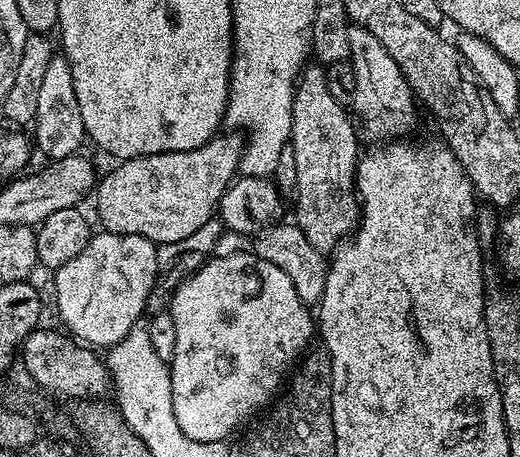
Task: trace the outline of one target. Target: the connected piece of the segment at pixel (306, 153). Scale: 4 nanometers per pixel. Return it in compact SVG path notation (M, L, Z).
M308 63L299 73L293 94L289 141L297 162L293 220L316 250L324 254L334 253L337 245L359 227L359 198L355 191L355 167L361 155L358 139L348 109L329 94L324 69L318 63Z

